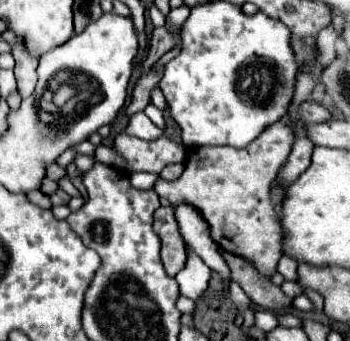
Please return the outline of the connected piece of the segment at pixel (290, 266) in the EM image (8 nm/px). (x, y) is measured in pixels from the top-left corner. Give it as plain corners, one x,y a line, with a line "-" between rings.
282,254
282,258
278,260
278,272
284,276
284,280
296,280
296,266
298,264
294,264
296,260
292,258
292,256
288,256
288,254

